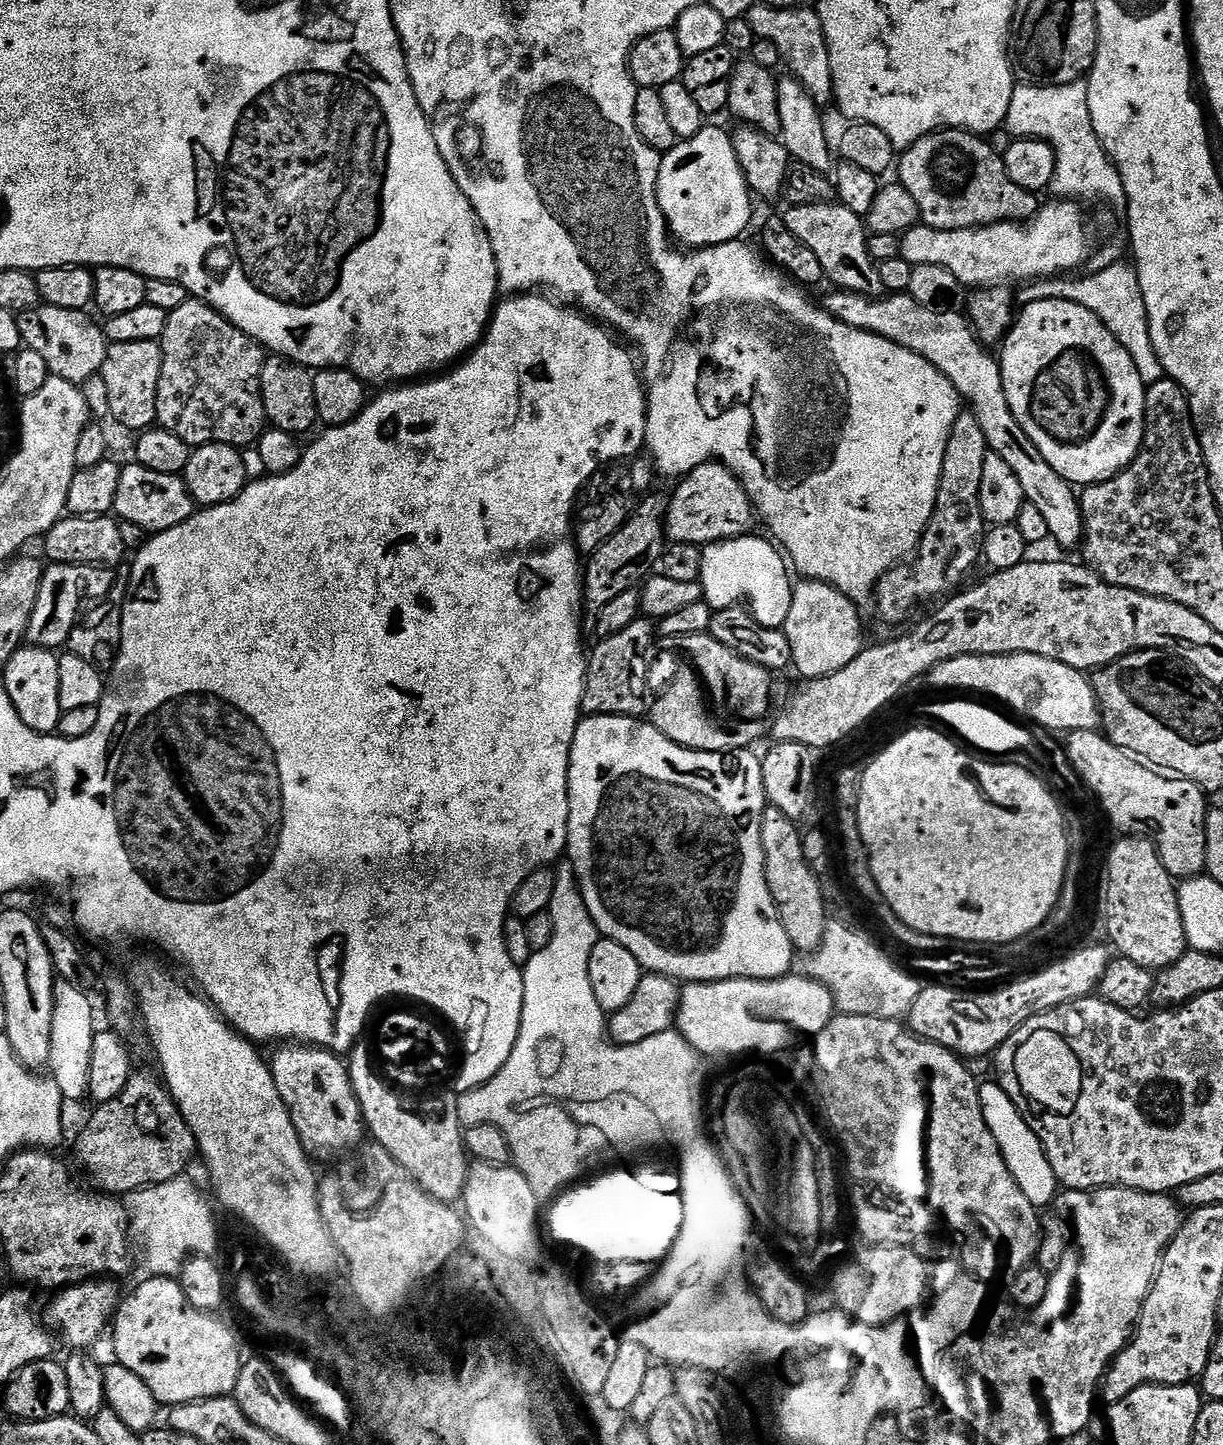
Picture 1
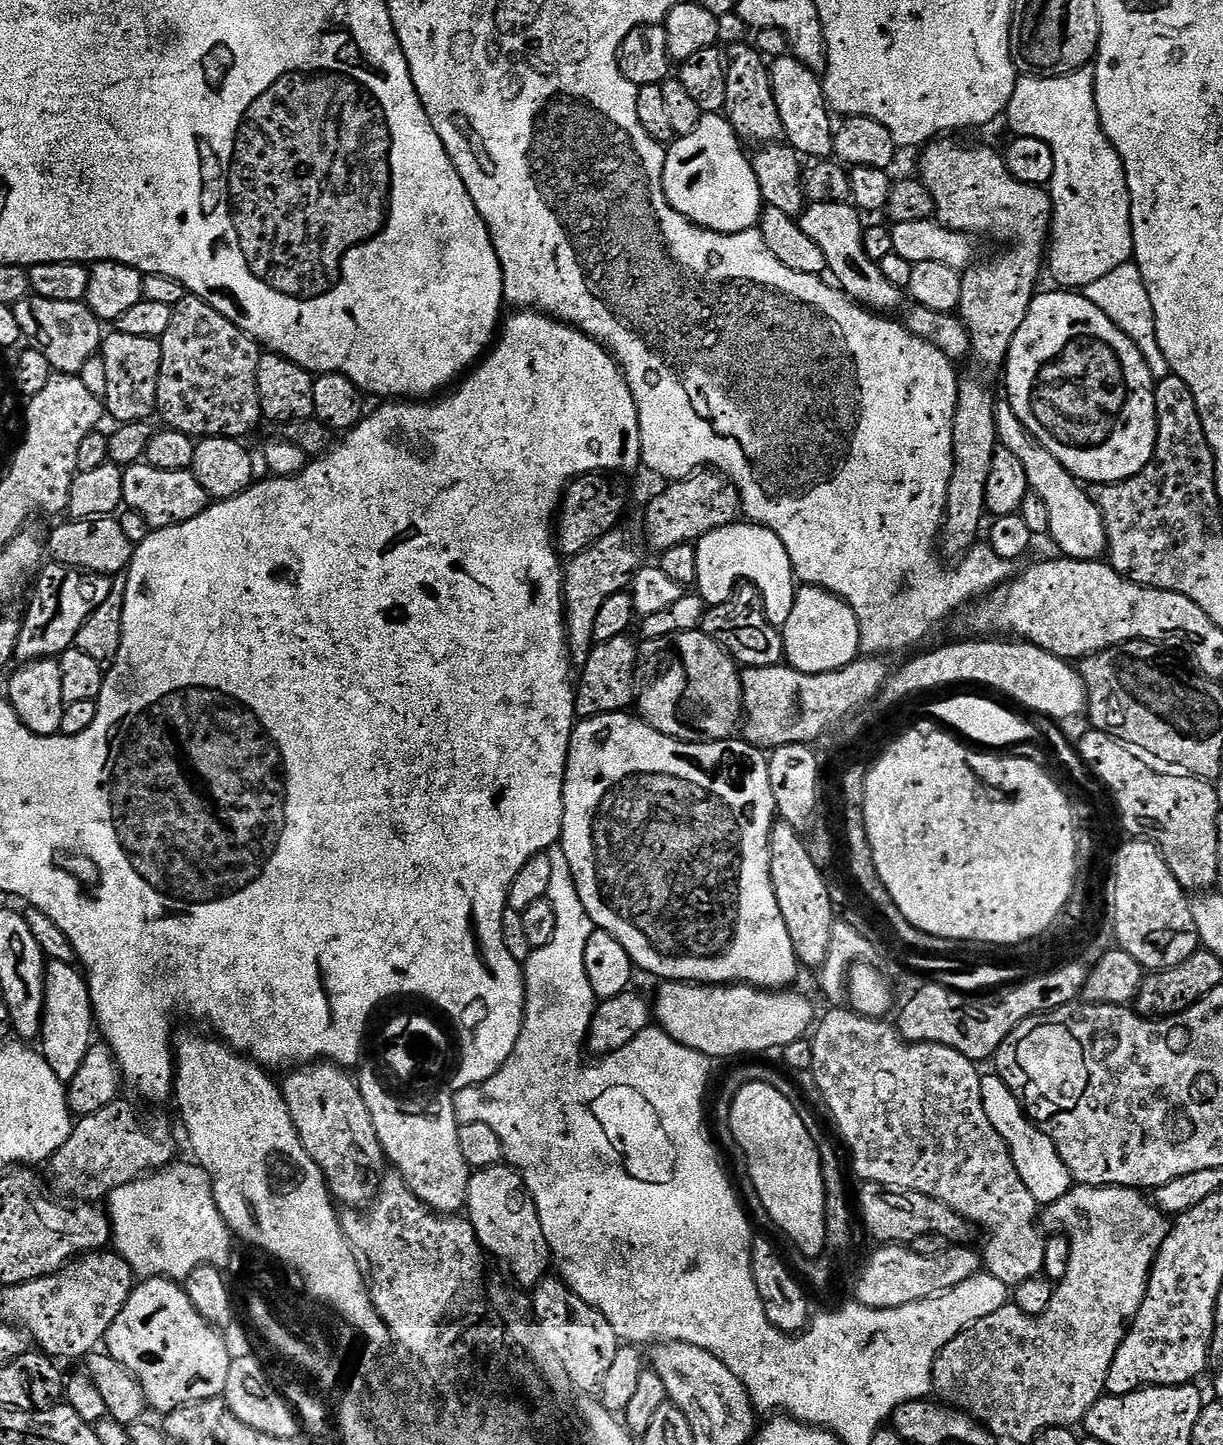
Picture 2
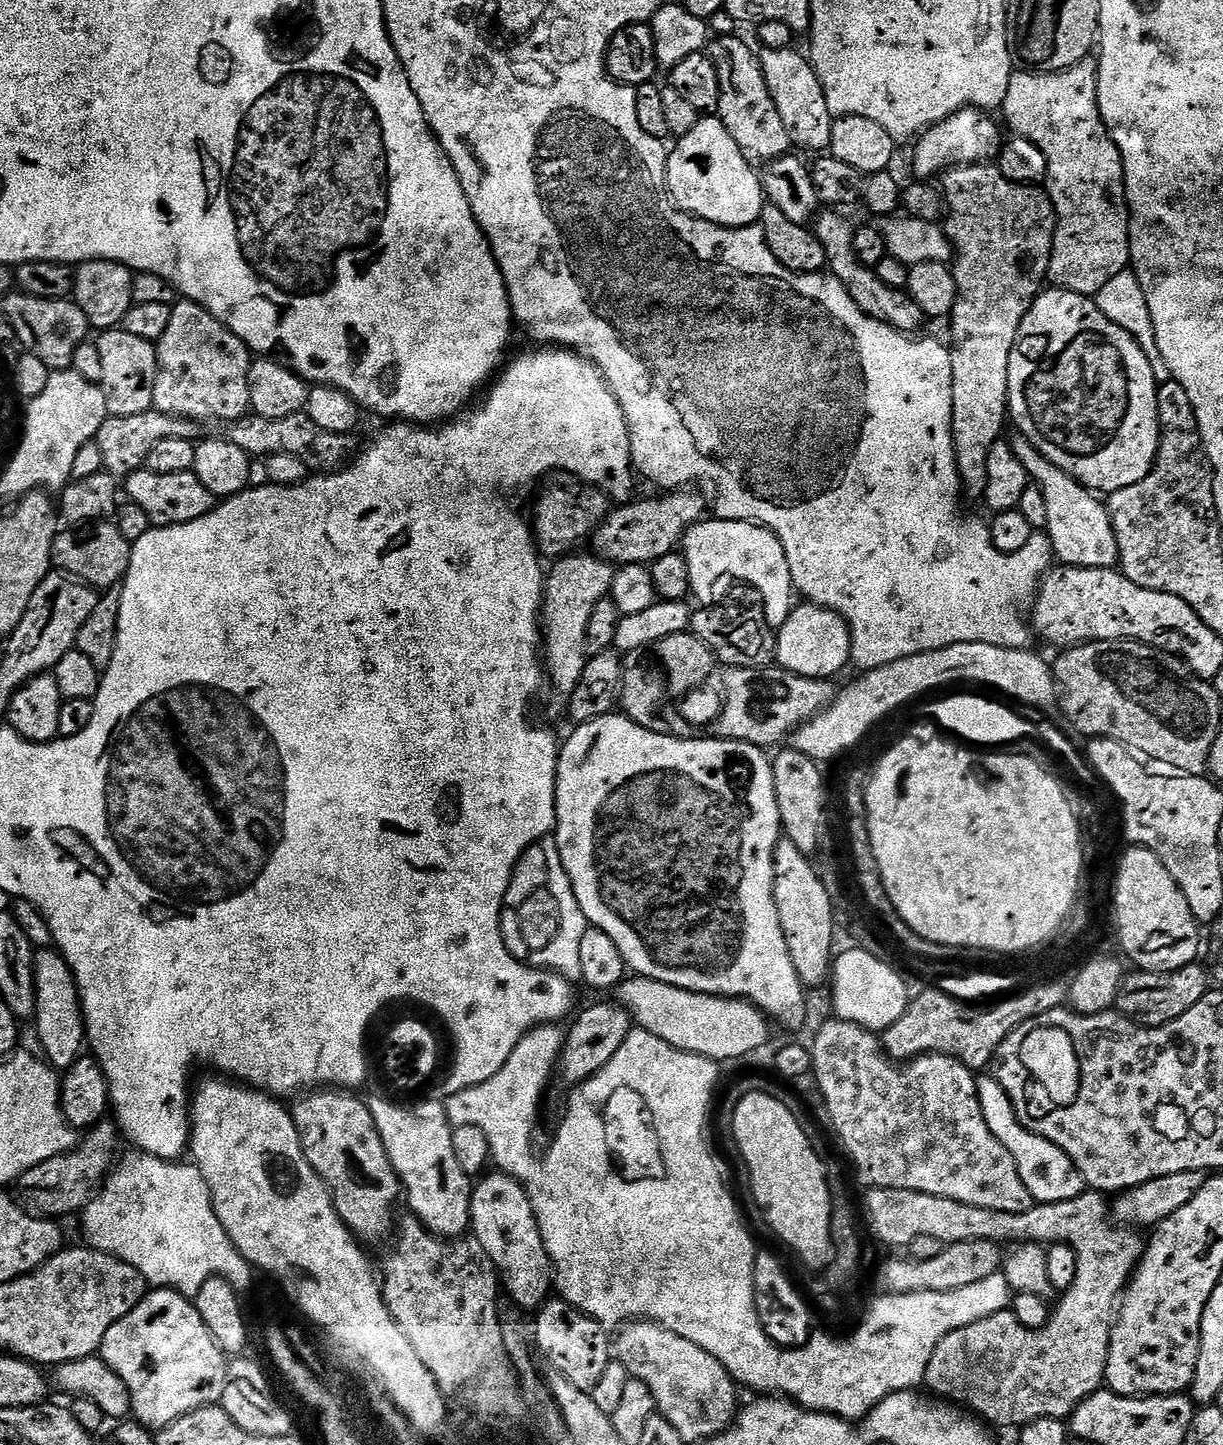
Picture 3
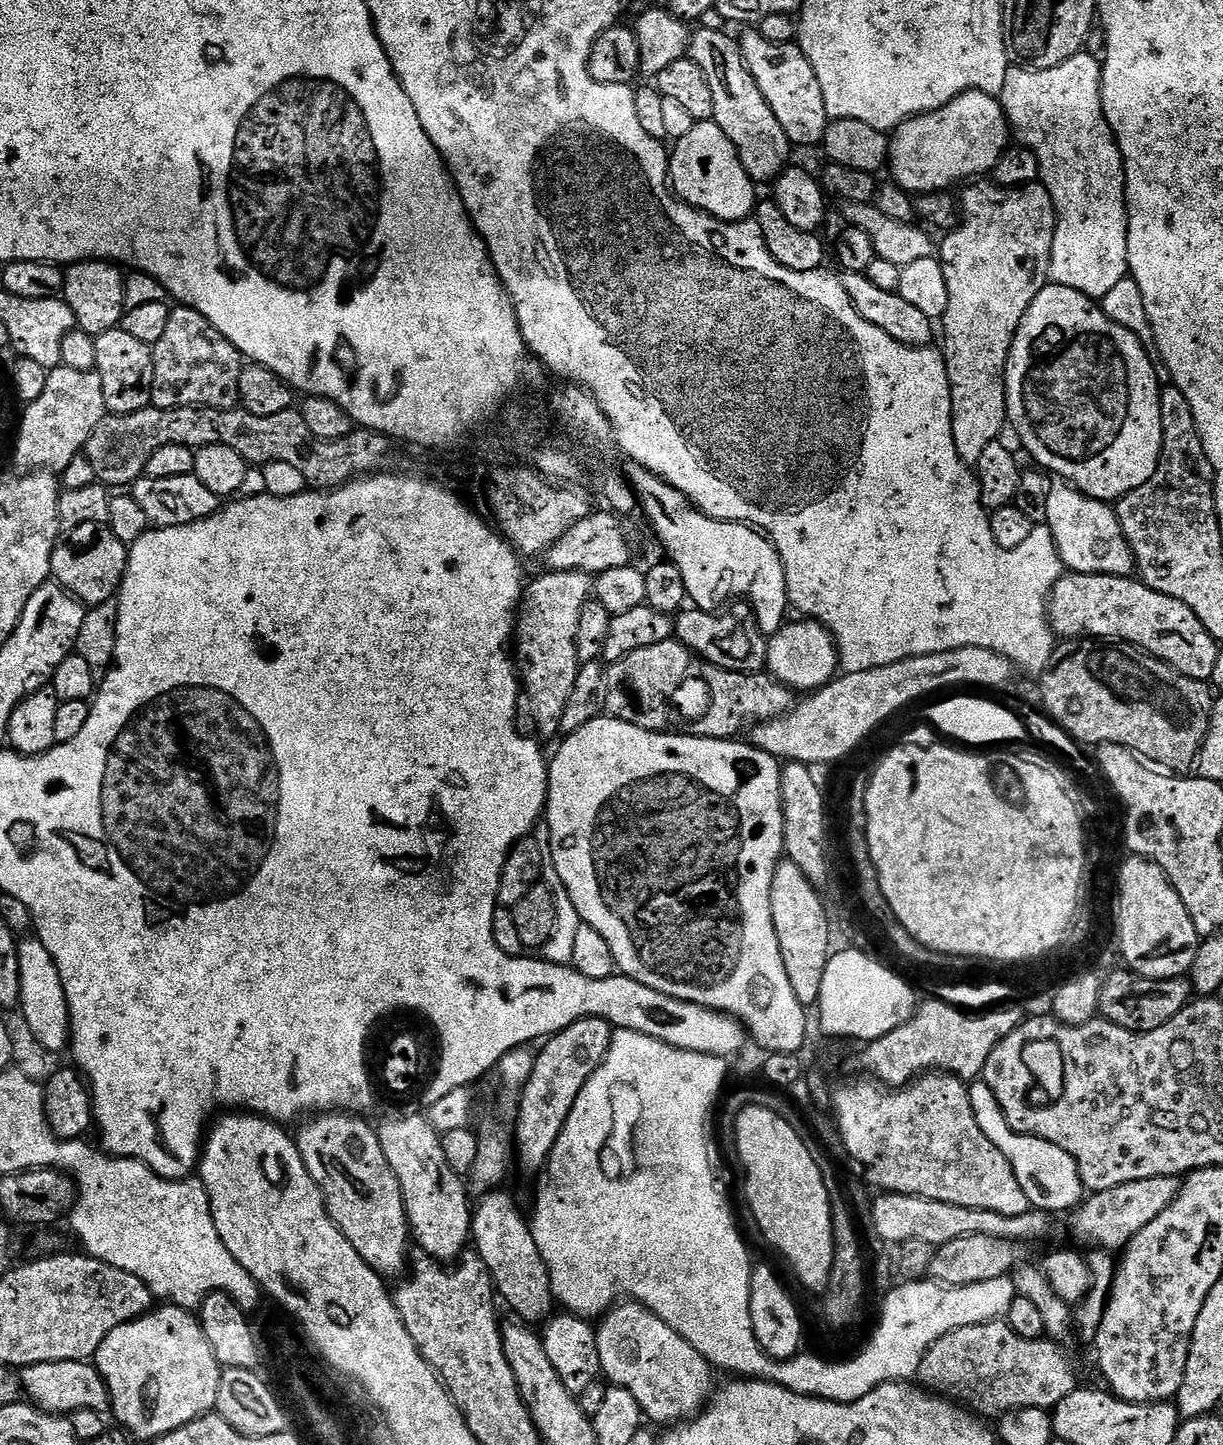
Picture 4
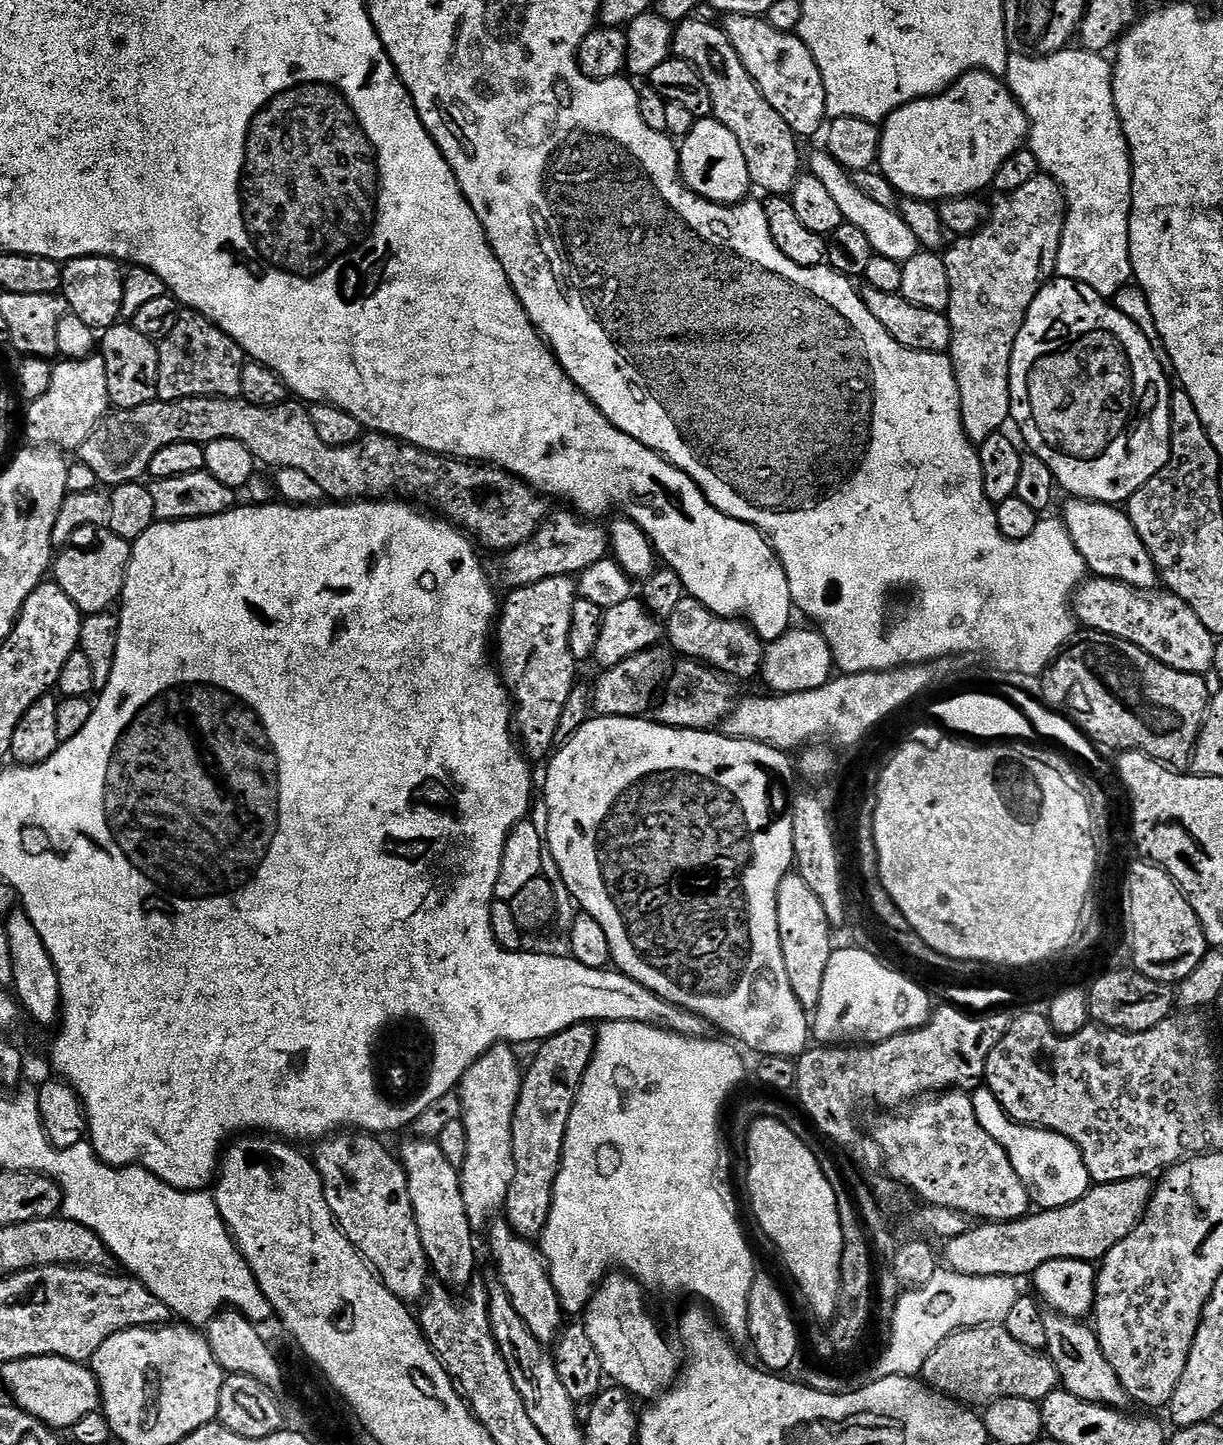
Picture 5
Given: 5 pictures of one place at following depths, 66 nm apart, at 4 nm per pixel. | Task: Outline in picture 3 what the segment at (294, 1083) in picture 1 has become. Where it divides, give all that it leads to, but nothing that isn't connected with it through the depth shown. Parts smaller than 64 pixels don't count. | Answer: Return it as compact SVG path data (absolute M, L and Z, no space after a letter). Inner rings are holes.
M312 1090L301 1095L296 1102L296 1105L291 1105L290 1111L298 1130L298 1138L302 1142L304 1157L327 1186L340 1220L353 1237L361 1241L382 1239L391 1228L393 1231L392 1203L395 1202L396 1195L401 1195L402 1185L386 1154L386 1146L382 1146L382 1138L374 1126L374 1118L367 1103L363 1099L360 1101L356 1094L348 1090Z

